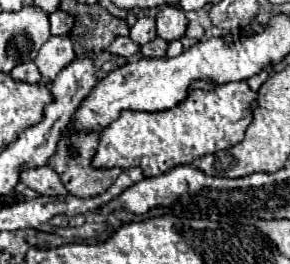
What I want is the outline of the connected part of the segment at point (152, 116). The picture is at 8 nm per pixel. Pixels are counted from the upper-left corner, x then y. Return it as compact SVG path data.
M237 81L213 85L209 91L191 89L179 105L165 111L123 111L119 119L103 129L93 165L99 169L139 165L147 177L155 177L177 165L193 163L207 153L239 143L251 123L255 103L257 93L249 89L247 81Z

